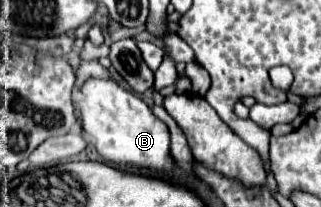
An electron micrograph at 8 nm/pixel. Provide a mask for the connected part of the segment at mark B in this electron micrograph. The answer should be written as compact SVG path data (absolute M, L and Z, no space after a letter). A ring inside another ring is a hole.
M89 80L81 88L83 100L77 106L85 134L91 138L97 154L115 166L145 168L155 172L173 172L175 160L169 148L169 130L165 122L153 116L149 106L133 92L117 86L113 80Z

